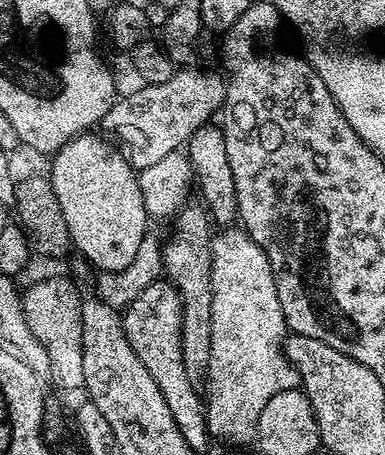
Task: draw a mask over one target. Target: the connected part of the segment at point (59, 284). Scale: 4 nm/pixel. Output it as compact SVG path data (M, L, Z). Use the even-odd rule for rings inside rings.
M59 277L43 279L27 291L25 289L21 300L26 326L48 352L54 378L69 389L80 390L83 382L79 380L79 366L84 366L80 315L82 298L74 289L76 286L70 280L67 281Z

